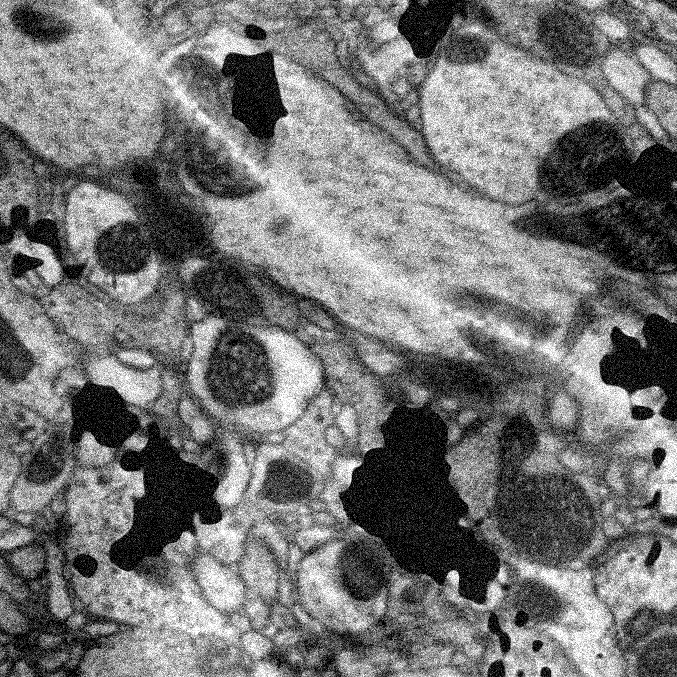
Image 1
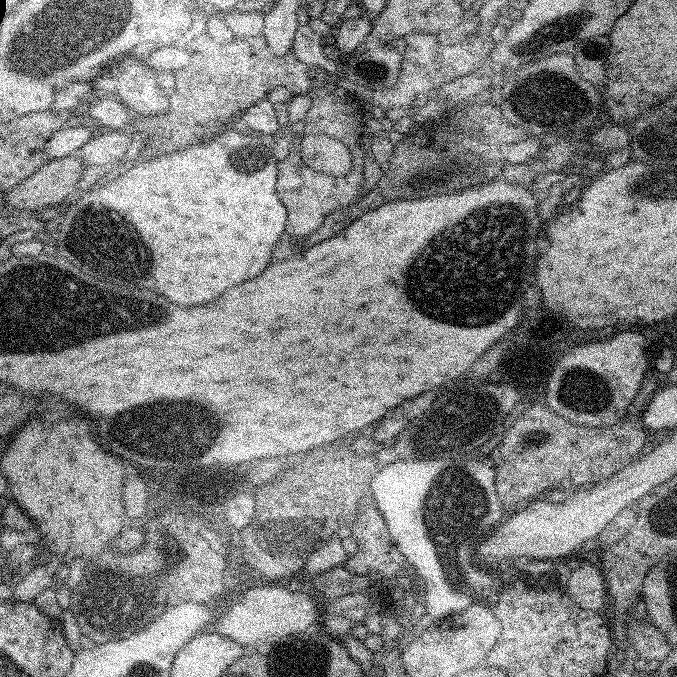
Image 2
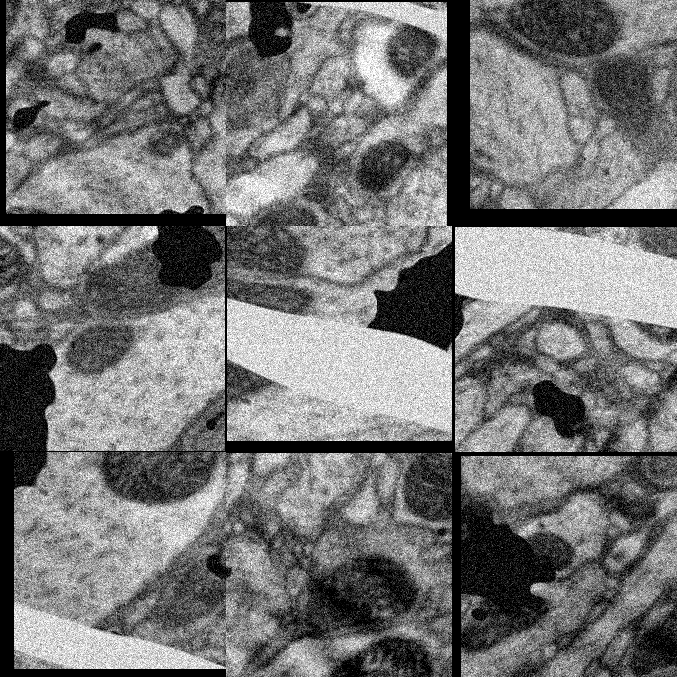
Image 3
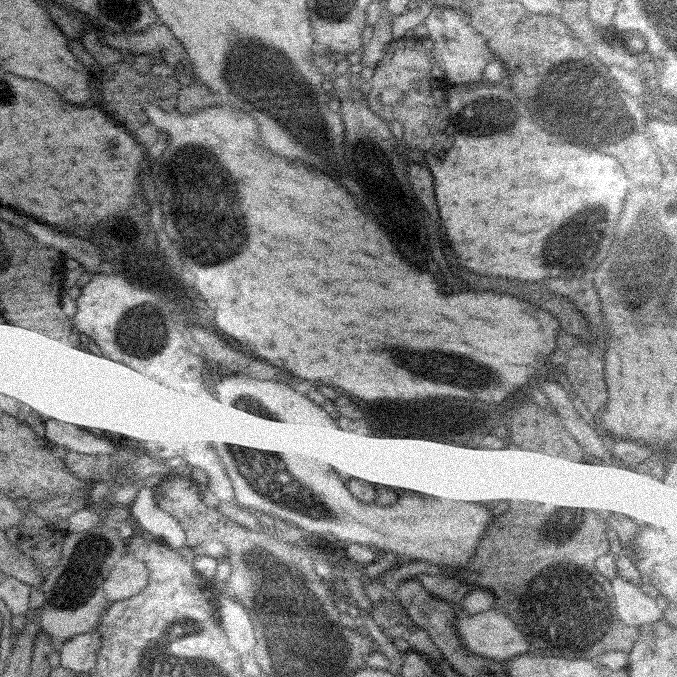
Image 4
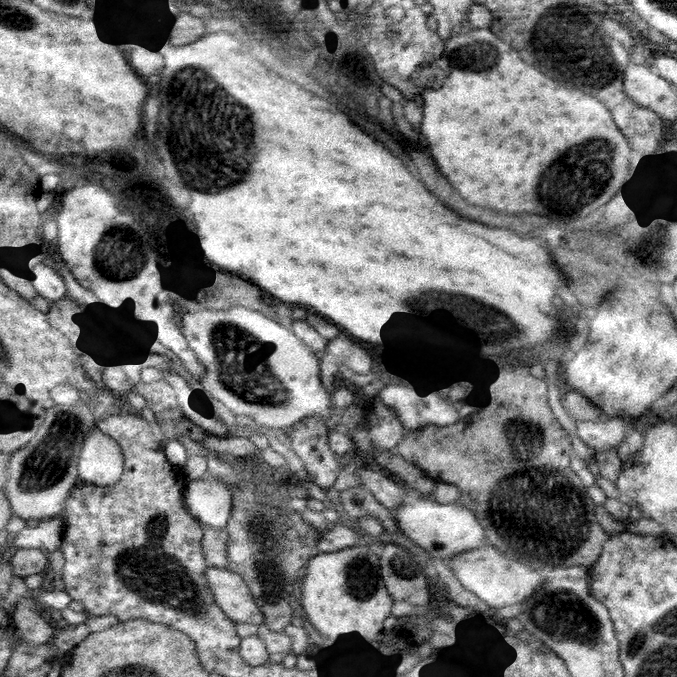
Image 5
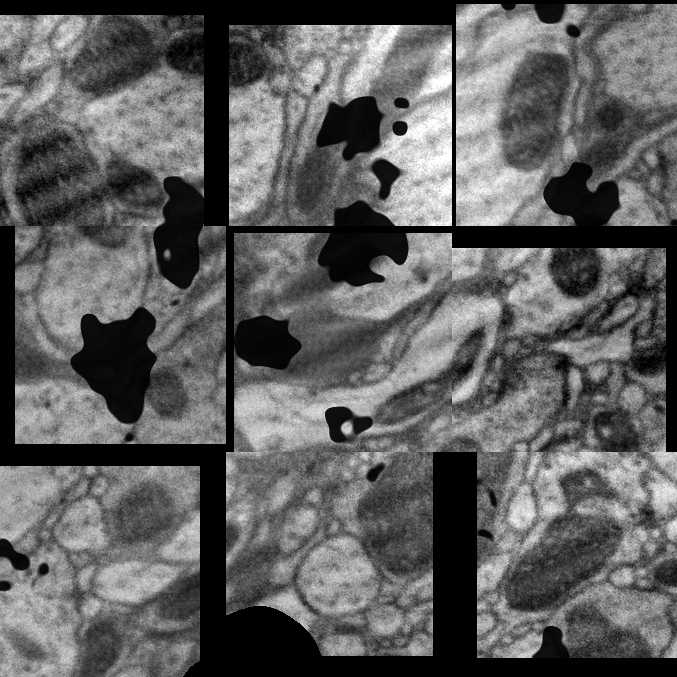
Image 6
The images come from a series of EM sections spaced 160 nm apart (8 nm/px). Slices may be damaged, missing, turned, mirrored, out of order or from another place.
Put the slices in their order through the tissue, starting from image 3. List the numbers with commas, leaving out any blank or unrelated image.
3, 2, 1, 5, 4, 6

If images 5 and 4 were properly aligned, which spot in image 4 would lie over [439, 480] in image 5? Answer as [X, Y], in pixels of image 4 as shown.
[460, 587]

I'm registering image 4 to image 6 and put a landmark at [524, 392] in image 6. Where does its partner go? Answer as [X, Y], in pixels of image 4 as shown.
[192, 500]

